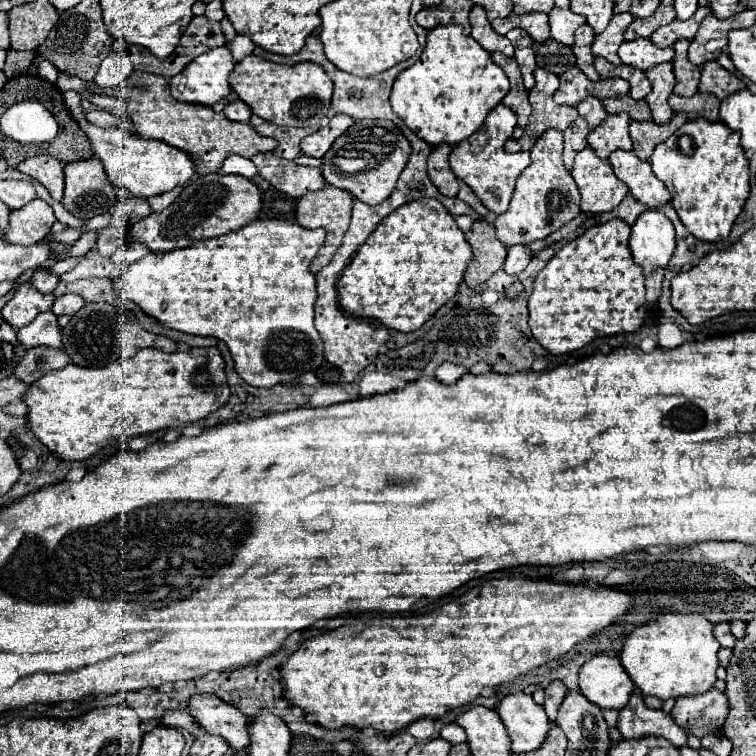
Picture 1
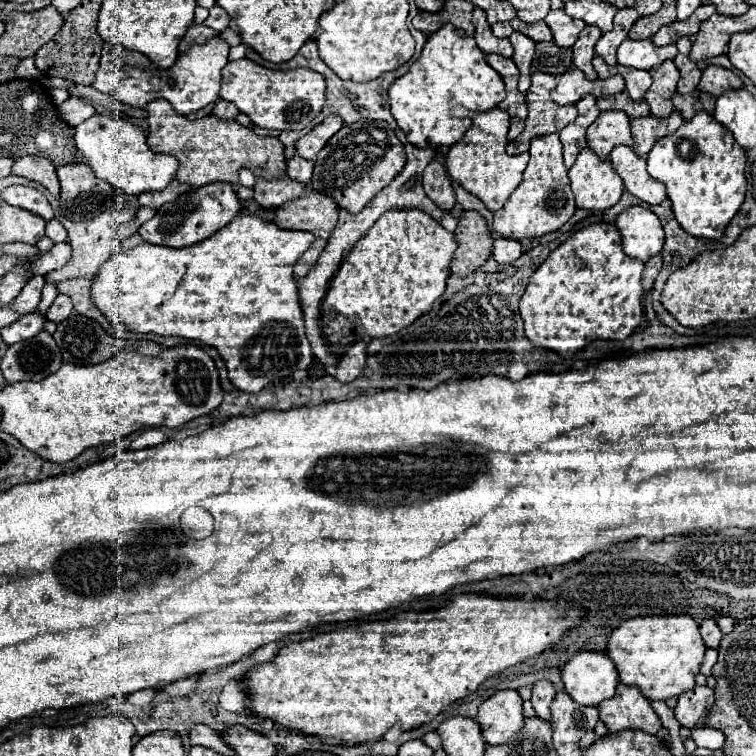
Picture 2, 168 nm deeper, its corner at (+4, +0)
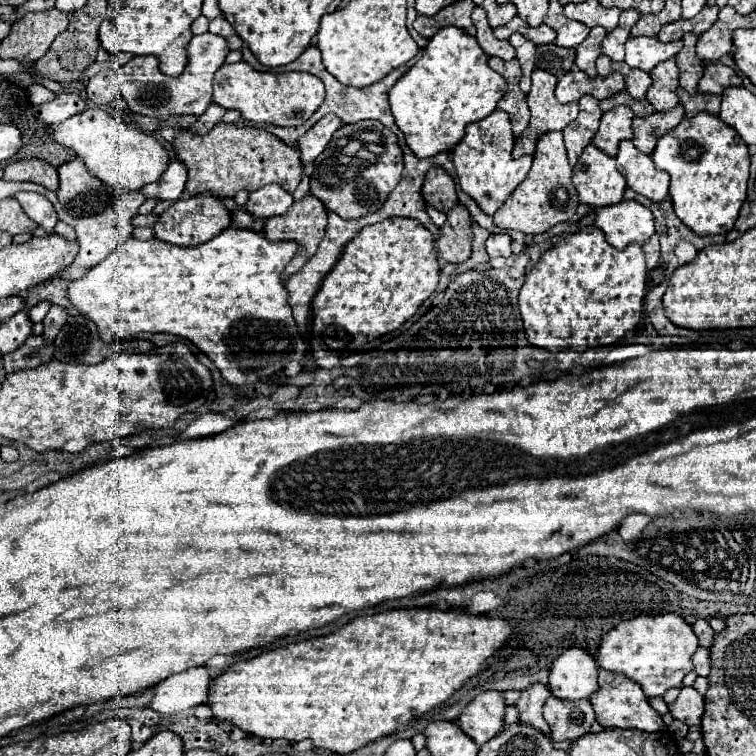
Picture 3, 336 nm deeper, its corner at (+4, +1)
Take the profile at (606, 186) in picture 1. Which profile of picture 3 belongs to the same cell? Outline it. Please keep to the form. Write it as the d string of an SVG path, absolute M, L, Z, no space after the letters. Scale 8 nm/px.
M588 145L572 169L578 199L590 207L606 207L622 201L626 181L616 169L616 159Z

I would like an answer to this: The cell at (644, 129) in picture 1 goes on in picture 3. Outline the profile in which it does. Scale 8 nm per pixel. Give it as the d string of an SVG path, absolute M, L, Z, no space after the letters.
M676 105L672 111L652 113L648 117L634 117L632 129L634 129L634 147L642 153L652 153L658 139L664 137L670 129L674 129L684 119L684 107Z

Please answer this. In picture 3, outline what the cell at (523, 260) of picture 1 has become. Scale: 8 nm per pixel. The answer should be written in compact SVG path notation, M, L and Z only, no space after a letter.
M490 235L486 239L486 253L490 255L490 259L510 257L512 255L512 239L510 239L510 235Z

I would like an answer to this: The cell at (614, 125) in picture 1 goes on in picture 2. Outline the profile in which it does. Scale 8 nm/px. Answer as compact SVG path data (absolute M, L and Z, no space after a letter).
M608 110L600 112L596 122L588 128L586 134L588 146L602 158L610 160L610 152L618 144L632 144L630 136L630 118L622 110Z

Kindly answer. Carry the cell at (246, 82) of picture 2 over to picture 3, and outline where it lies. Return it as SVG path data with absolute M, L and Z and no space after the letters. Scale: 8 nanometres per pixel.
M246 61L232 65L226 63L214 77L214 103L222 105L224 109L238 109L242 117L252 123L298 127L324 103L324 85L316 75L304 71L278 75L256 71Z

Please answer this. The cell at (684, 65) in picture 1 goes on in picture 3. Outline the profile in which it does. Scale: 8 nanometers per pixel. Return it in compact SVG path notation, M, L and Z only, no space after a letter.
M686 33L682 37L684 47L682 51L676 55L676 65L680 69L680 87L684 87L688 93L696 93L696 85L704 73L704 65L702 59L698 59L694 47L696 47L696 35L694 33Z

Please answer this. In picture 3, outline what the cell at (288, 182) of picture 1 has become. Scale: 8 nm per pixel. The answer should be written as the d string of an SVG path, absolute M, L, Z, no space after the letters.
M264 185L250 193L246 211L254 217L268 219L272 215L286 213L292 203L294 203L294 197L280 185Z

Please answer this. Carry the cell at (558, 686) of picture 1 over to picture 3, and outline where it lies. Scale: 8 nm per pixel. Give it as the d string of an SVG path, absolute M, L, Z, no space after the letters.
M534 683L534 685L530 685L528 689L522 691L522 697L516 703L516 707L520 711L520 721L534 725L538 731L542 731L546 735L550 733L550 729L548 729L548 723L542 717L542 707L544 707L544 703L550 695L552 693L546 685Z

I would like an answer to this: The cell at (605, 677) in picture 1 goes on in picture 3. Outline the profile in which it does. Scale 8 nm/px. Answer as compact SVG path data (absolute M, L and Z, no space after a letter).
M566 649L550 669L548 687L558 699L590 699L598 691L596 659L584 649Z

